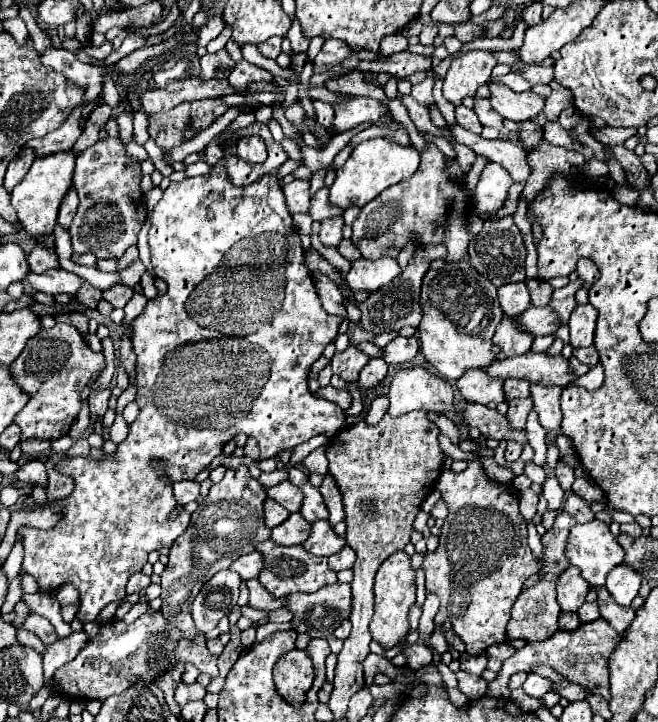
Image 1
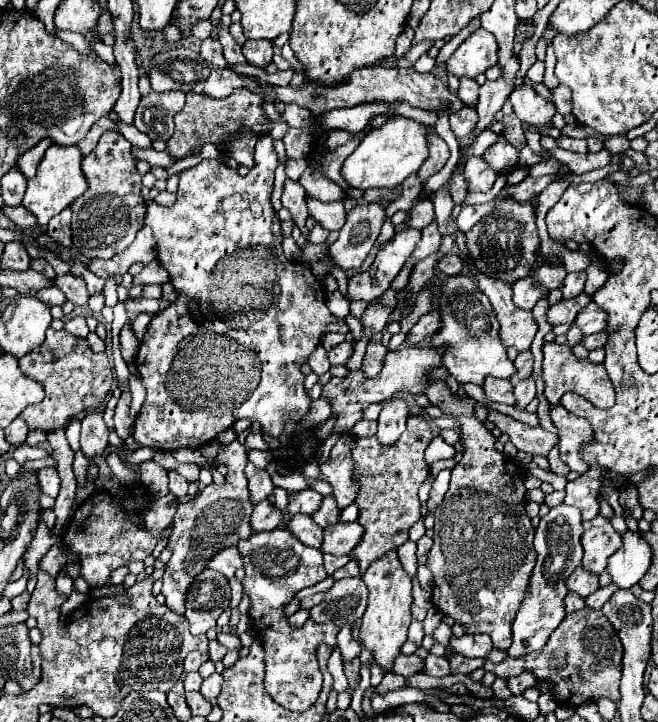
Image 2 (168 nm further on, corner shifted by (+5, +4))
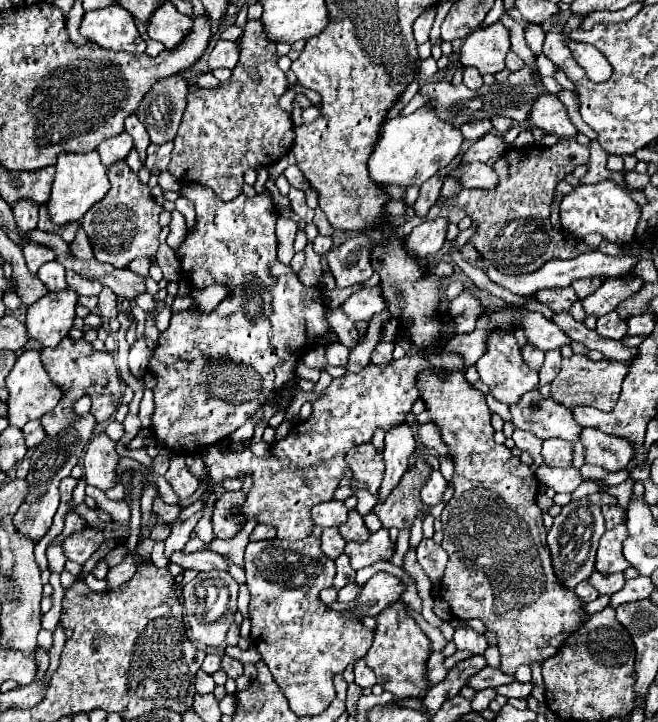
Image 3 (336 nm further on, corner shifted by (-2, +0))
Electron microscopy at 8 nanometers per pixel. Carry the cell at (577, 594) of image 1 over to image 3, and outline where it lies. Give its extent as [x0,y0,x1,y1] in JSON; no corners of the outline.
[589,571,625,595]

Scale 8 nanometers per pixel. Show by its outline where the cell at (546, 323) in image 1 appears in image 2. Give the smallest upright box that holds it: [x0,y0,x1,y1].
[548,293,592,325]

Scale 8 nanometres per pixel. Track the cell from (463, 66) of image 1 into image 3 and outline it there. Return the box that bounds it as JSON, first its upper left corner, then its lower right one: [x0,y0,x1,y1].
[461,21,509,75]

